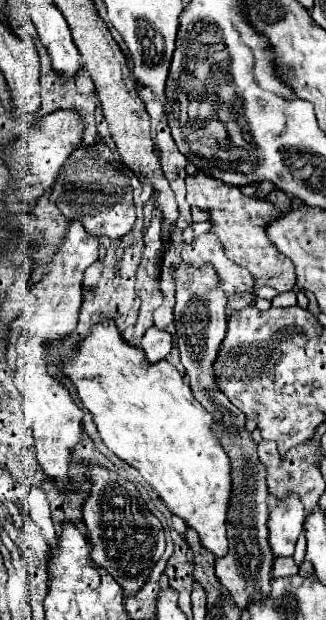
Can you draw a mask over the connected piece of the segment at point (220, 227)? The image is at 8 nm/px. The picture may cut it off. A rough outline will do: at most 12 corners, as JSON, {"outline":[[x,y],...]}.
{"outline":[[202,172],[186,200],[210,216],[226,258],[254,290],[296,286],[294,264],[266,236],[280,216]]}

